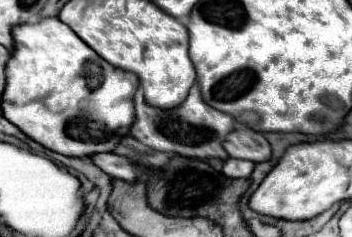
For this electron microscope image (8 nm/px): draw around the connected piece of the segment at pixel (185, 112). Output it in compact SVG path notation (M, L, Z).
M194 83L186 101L178 109L160 111L160 109L146 105L144 97L142 97L142 89L136 91L134 103L136 103L136 121L130 129L130 135L136 137L138 141L142 141L144 145L148 145L156 151L170 151L170 153L178 153L184 157L196 157L196 159L206 159L206 157L226 159L228 157L222 143L224 143L226 135L230 131L234 131L234 117L206 105L200 97L198 83Z

